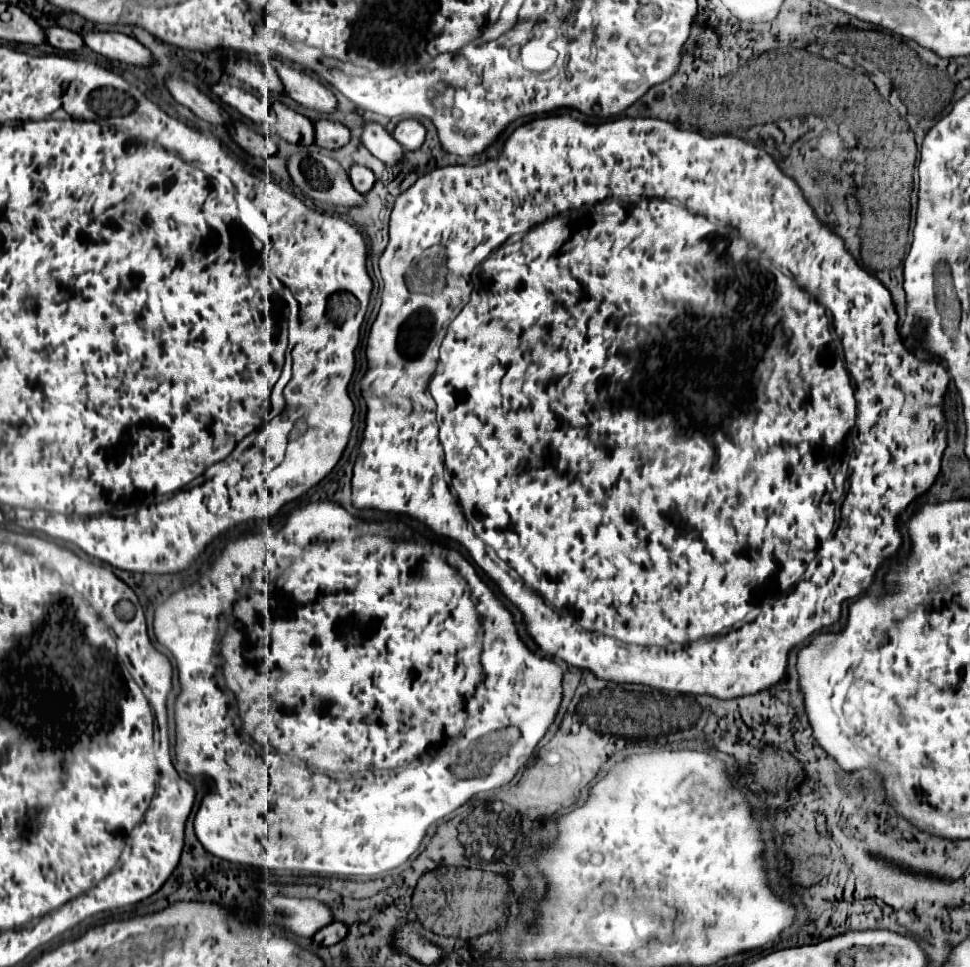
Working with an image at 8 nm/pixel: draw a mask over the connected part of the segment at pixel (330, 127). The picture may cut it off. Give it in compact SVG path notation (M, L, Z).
M331 119L315 121L315 143L325 149L337 149L349 143L349 127Z

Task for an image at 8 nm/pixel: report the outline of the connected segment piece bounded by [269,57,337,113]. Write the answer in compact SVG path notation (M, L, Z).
M275 57L269 59L269 63L279 73L285 93L299 105L303 105L307 109L323 111L323 113L331 113L337 107L335 95L319 79L315 79L315 77L307 75L303 69L295 69Z

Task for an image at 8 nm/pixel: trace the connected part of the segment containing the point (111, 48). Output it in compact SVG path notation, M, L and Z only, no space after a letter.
M89 31L83 35L83 41L95 53L101 53L103 57L109 57L115 61L123 61L131 65L149 65L153 61L149 49L145 49L137 39L125 33Z

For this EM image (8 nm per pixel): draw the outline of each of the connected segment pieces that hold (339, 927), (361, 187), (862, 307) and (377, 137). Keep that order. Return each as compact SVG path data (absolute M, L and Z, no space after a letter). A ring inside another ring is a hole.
M329 923L327 927L323 927L315 937L313 937L313 941L317 943L317 945L321 945L321 947L329 947L329 945L335 945L335 943L339 943L343 937L347 935L347 927L343 925L343 923Z
M355 165L349 169L349 177L351 177L351 183L353 187L359 191L359 193L367 193L373 183L375 183L375 175L371 169L363 167L363 165Z
M547 115L547 117L537 117L537 119L533 119L533 121L529 121L529 123L523 123L523 125L519 125L519 127L517 127L517 129L515 129L515 131L513 131L513 133L511 133L511 135L509 135L509 137L507 137L507 139L505 139L505 143L503 143L503 149L501 149L501 153L499 153L499 155L497 155L497 157L493 157L493 159L487 159L487 161L485 161L485 163L481 163L481 165L473 165L473 167L471 167L471 165L449 165L449 167L441 167L441 169L433 169L433 171L429 171L429 173L425 173L425 175L423 175L423 177L419 177L419 179L417 179L417 181L415 181L415 183L413 183L413 185L411 185L411 187L409 187L409 189L407 189L407 191L405 191L405 193L401 193L401 195L399 195L399 199L397 199L397 201L395 201L395 207L393 207L393 213L391 213L391 223L389 223L389 245L387 245L387 247L385 247L385 251L383 251L383 255L381 255L381 259L379 259L379 269L381 269L381 277L383 277L383 283L385 283L385 285L383 285L383 295L381 295L381 309L379 309L379 315L377 315L377 319L375 319L375 323L373 323L373 327L371 327L371 333L369 333L369 339L367 339L367 359L369 359L369 369L367 369L367 373L365 373L365 377L363 377L363 391L361 391L361 393L363 393L363 397L367 397L367 421L365 421L365 423L367 423L367 427L365 427L365 433L363 433L363 441L361 441L361 449L359 449L359 455L357 455L357 461L355 461L355 468L354 468L354 469L353 469L353 471L354 471L354 481L358 481L358 482L352 482L352 484L351 484L351 485L352 485L352 500L353 500L353 507L355 507L355 509L379 509L379 511L385 511L385 513L401 513L401 515L407 515L407 517L411 517L411 519L417 519L417 521L419 521L419 523L423 523L423 525L425 525L425 527L429 527L429 531L431 531L431 533L435 533L435 535L437 535L437 537L447 537L447 539L453 539L453 541L457 541L457 543L461 543L461 545L463 545L463 547L465 547L465 549L467 549L467 551L469 551L469 555L471 555L471 559L473 559L473 561L475 561L475 563L477 563L477 565L479 565L479 567L481 567L481 569L483 569L483 571L485 571L485 575L487 575L487 577L489 577L489 579L491 579L491 581L493 581L493 583L495 583L495 585L497 585L497 587L499 587L499 591L501 591L501 593L503 593L503 595L505 595L505 597L507 597L507 599L509 599L509 601L511 601L511 603L513 603L513 605L515 605L515 607L517 607L517 609L519 609L519 611L521 611L521 615L523 615L523 621L525 621L525 629L527 629L527 633L529 633L529 637L531 637L531 639L533 639L533 641L535 641L535 643L537 643L537 647L539 647L539 649L541 649L541 653L543 653L543 655L551 655L551 657L557 657L557 659L563 659L563 661L565 661L565 663L569 663L569 665L573 665L573 667L579 667L579 669L589 669L589 671L591 671L591 673L593 673L593 675L595 675L595 677L597 677L597 679L603 679L603 681L613 681L613 683L635 683L635 685L647 685L647 687L655 687L655 689L658 689L658 690L662 690L662 691L664 691L664 692L676 692L676 693L693 693L693 695L711 695L711 697L717 697L717 699L737 699L737 697L743 697L743 695L755 695L755 693L761 693L761 691L765 691L765 689L771 689L771 687L773 687L773 685L777 685L777 683L781 683L781 681L783 681L783 679L785 679L785 677L787 677L787 661L789 661L789 651L791 651L791 649L793 649L793 647L797 647L797 645L801 645L801 643L803 643L803 641L807 641L807 639L809 639L809 637L811 637L811 635L813 635L813 633L819 633L819 631L823 631L823 629L827 629L827 627L829 627L829 625L831 625L831 627L833 627L833 625L835 625L835 623L839 623L839 619L841 619L841 603L843 603L843 601L845 601L845 599L849 599L849 597L859 597L859 595L863 595L863 593L865 593L865 591L869 591L869 587L871 587L871 585L873 585L873 581L875 581L875 573L877 573L877 569L879 569L879 567L881 567L881 565L883 565L883 563L885 563L885 561L887 561L887 559L891 559L891 557L895 557L895 555L897 555L897 551L899 551L899 549L901 549L901 545L903 545L903 537L901 537L901 531L899 531L899 527L897 527L897 519L899 519L899 515L901 515L901 513L903 513L903 511L905 511L905 509L907 509L907 507L909 507L909 503L911 503L911 501L915 501L915 499L917 499L917 497L919 497L919 495L923 495L923 493L925 493L925 491L929 491L929 489L931 489L931 487L933 487L933 485L935 485L935 481L937 481L937 477L939 477L939 473L941 473L941 457L943 457L943 451L945 451L945 447L947 447L947 421L945 421L945 413L943 413L943 397L945 397L945 391L947 391L947 385L949 385L949 375L947 375L947 369L945 369L945 367L943 367L943 365L941 365L941 363L939 363L939 361L937 361L937 359L933 359L933 357L929 357L929 355L923 355L923 357L915 357L915 355L913 355L913 353L909 353L909 351L907 351L907 347L905 347L905 343L903 343L903 337L901 337L901 335L899 335L899 329L897 329L897 311L895 311L895 307L893 307L893 309L891 309L891 305L889 305L889 309L881 309L881 305L883 305L883 303L881 303L881 301L883 301L883 299L887 299L887 301L889 301L889 303L891 303L891 301L893 301L893 297L891 297L891 293L889 293L889 289L887 289L887 287L885 287L885 285L883 285L883 283L879 283L879 279L877 279L877 277L875 277L875 275L871 275L871 273L867 273L867 271L865 271L865 269L861 269L861 267L859 267L859 263L857 263L857 261L855 261L855 257L853 257L853 255L851 255L851 253L849 253L849 251L847 251L847 247L845 247L845 243L843 243L843 239L839 239L839 235L837 235L837 233L835 233L835 231L833 231L833 229L831 229L831 227L829 227L829 225L825 225L825 223L823 223L823 221L821 221L821 219L819 219L819 217L817 217L817 215L815 215L815 209L813 209L813 207L811 207L811 205L809 205L809 201L807 201L807 199L805 199L805 195L803 195L803 191L801 191L801 187L799 187L799 185L797 185L797 181L795 181L795 179L791 179L791 177L787 177L787 175L785 175L785 173L783 173L783 171L781 171L781 169L779 169L779 165L777 165L777 163L775 163L775 159L773 159L773 157L771 157L771 155L769 155L769 153L767 153L767 151L763 151L763 149L759 149L759 147L755 147L755 145L753 145L753 143L749 143L749 141L745 141L745 139L739 139L739 137L735 137L735 135L715 135L715 137L703 137L703 135L699 135L699 133L695 133L695 131L683 131L683 129L677 129L677 127L675 127L675 125L673 125L673 123L669 123L669 121L661 121L661 119L645 119L645 117L619 117L619 119L613 119L613 121L605 121L605 123L599 123L599 125L589 125L589 123L585 123L585 121L581 121L581 119L577 119L577 117L571 117L571 115ZM763 258L764 258L764 259L765 259L765 258L766 258L766 259L771 259L771 261L773 261L773 263L775 263L775 265L779 265L779 267L785 267L785 269L789 269L789 271L791 271L791 273L793 273L793 277L795 277L795 279L791 279L791 277L789 277L789 279L785 279L785 281L779 281L779 279L777 279L777 275L775 275L775 273L771 273L771 271L769 271L769 273L767 273L767 275L765 275L765 273L763 273L763 271L759 271L759 267L757 267L757 265L759 265L759 261L760 261L760 260L762 260L762 259L763 259ZM743 295L781 295L781 297L777 297L777 301L775 301L775 303L773 303L773 305L771 305L771 303L767 303L767 307L763 307L763 305L761 305L761 307L759 307L759 305L755 305L755 307L749 307L749 305L743 305L743 303L745 303L745 299L743 299ZM455 309L457 309L457 313L459 313L459 309L461 309L461 313L459 313L459 315L457 315L457 317L455 317L455 319L453 319L453 321L451 321L451 324L450 324L450 325L449 325L449 327L448 327L448 329L447 329L447 335L445 335L445 339L443 339L443 345L441 345L441 359L439 359L439 343L441 343L441 341L439 341L439 337L441 337L441 331L445 331L445 327L447 327L447 323L449 323L449 317L453 317L453 311L455 311ZM827 309L829 309L829 311L831 311L831 313L833 313L833 323L835 323L835 331L837 331L837 335L839 335L839 339L841 339L841 343L843 343L843 352L842 352L842 350L839 350L839 349L837 349L837 345L835 345L835 343L833 343L833 337L832 337L832 330L831 330L831 324L830 324L830 320L829 320L829 318L828 318L828 317L827 317L827 315L826 315L826 311L827 311ZM881 313L887 313L887 315L889 315L889 319L887 319L887 321L881 321L881 319L879 319L879 317L881 317ZM853 428L855 428L855 429L857 429L857 435L856 435L856 437L855 437L855 439L854 439L854 441L853 441L853 443L854 443L854 447L855 447L855 452L853 452L853 445L851 445L851 431L853 431ZM443 451L445 451L445 455L447 455L447 469L449 469L449 473L451 473L451 483L453 483L453 487L455 487L455 491L457 491L457 499L459 499L459 501L457 501L457 499L455 499L455 497L453 497L453 495L451 495L451 490L450 490L450 487L449 487L449 486L450 486L450 485L449 485L449 483L448 483L448 482L449 482L449 481L448 481L448 478L446 478L446 476L447 476L447 475L446 475L446 473L447 473L447 471L446 471L446 467L445 467L445 459L444 459L444 457L445 457L445 455L444 455L444 452L443 452ZM841 497L844 497L844 501L843 501L843 505L841 505L841 508L840 508L840 511L841 511L841 521L839 521L839 522L838 522L838 525L837 525L837 527L836 527L836 529L835 529L835 533L831 533L831 531L833 531L833 523L835 523L835 519L833 519L833 517L835 517L835 511L837 511L837 503L839 503L839 501L841 501ZM509 533L515 533L515 535L517 535L517 541L513 541L513 543L517 543L517 545L509 545ZM510 567L511 567L511 569L513 569L513 571L515 571L515 573L517 573L517 575L519 575L519 577L521 577L521 581L523 581L523 583L525 583L525 585L527 585L527 587L521 587L521 581L515 581L515 579L513 579L513 577L511 577L511 571L510 571L510 570L511 570L511 569L510 569ZM753 611L757 611L757 615L755 615L755 617L751 617L751 619L745 619L745 617L747 617L747 615L749 615L749 613L753 613ZM631 645L637 645L637 647L639 647L639 649L637 649L637 651L631 651Z
M367 121L363 125L363 133L361 133L361 143L381 161L385 163L395 163L395 159L399 159L399 155L403 155L403 147L393 139L393 135L379 125L377 121Z

